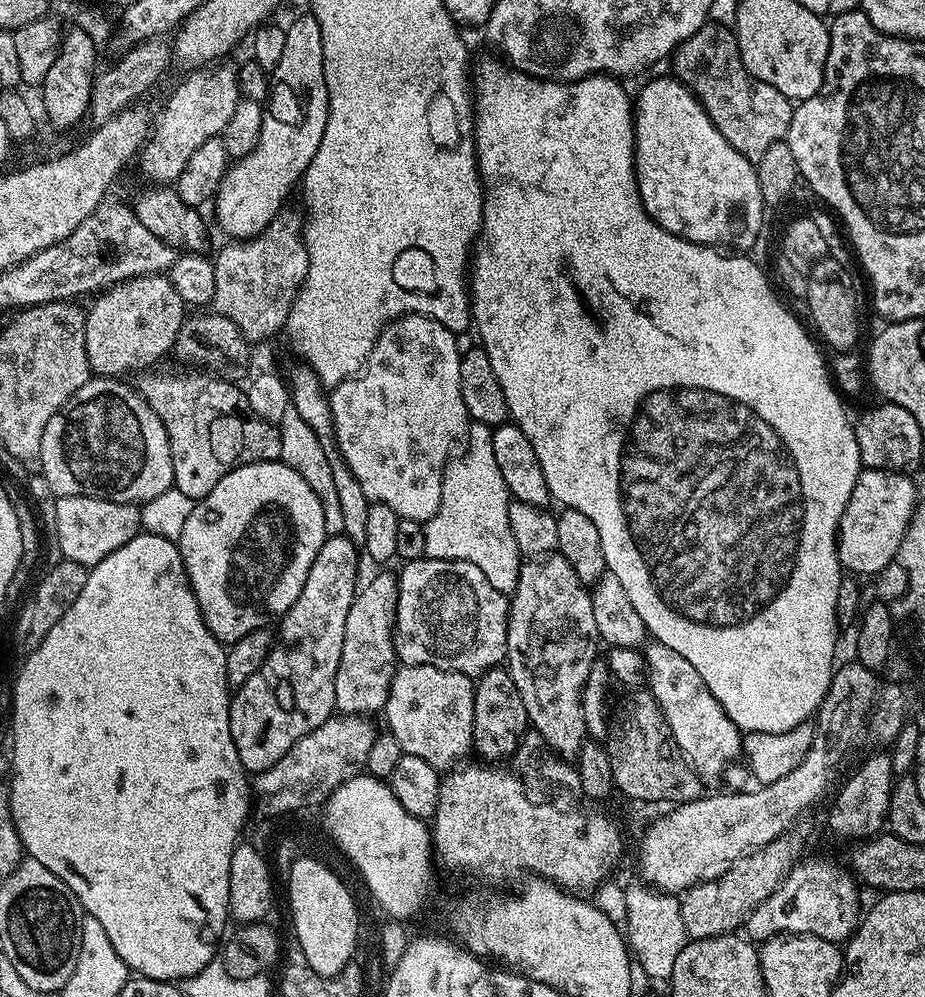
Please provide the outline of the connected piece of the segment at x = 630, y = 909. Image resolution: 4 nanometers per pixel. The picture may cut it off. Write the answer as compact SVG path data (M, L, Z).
M644 884L627 885L626 889L626 943L635 960L651 981L669 981L675 959L685 948L688 935L682 922L680 899L671 893L662 893Z

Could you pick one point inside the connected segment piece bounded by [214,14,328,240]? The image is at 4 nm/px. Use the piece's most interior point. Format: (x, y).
(252, 193)

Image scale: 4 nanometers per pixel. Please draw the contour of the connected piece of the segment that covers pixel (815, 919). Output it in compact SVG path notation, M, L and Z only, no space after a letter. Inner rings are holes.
M801 859L786 878L752 911L746 921L747 935L763 942L771 936L817 936L833 942L847 941L862 919L858 881L847 867L828 860Z

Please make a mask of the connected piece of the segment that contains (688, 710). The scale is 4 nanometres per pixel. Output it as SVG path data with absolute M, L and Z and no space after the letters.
M649 643L643 649L644 666L648 670L647 687L664 715L670 734L678 750L686 758L690 770L698 774L701 785L716 784L724 767L742 752L742 733L736 723L722 710L722 706L710 694L702 682L698 670L665 644Z

